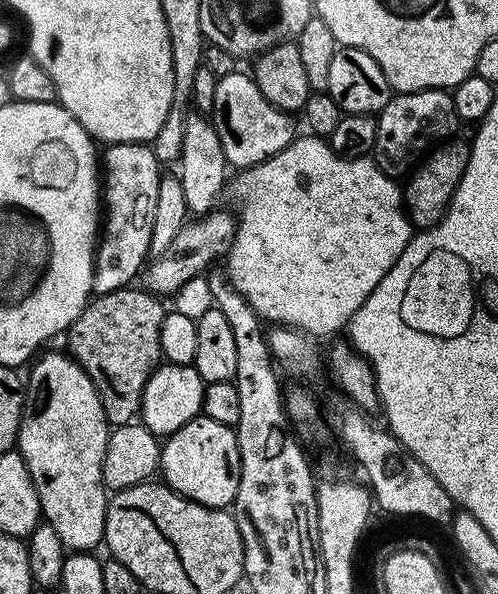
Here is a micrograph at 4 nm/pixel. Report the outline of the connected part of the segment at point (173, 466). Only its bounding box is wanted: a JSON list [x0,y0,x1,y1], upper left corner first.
[159,413,240,509]

